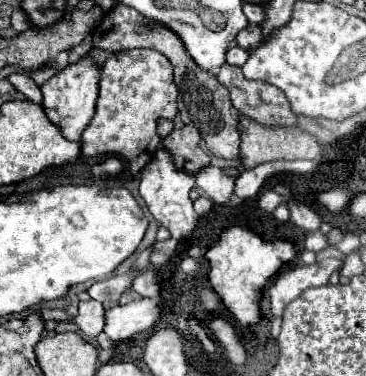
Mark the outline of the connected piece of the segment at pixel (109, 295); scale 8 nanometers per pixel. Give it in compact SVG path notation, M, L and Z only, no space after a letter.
M124 273L124 275L116 275L116 277L108 277L108 279L102 279L102 281L96 281L90 289L88 289L88 295L100 303L116 303L120 293L124 293L126 289L130 289L130 273Z

